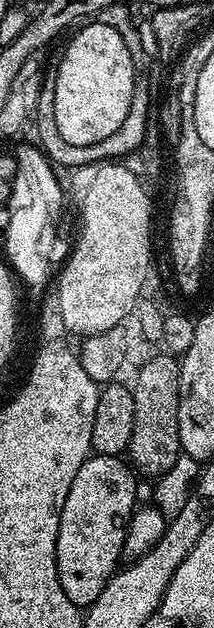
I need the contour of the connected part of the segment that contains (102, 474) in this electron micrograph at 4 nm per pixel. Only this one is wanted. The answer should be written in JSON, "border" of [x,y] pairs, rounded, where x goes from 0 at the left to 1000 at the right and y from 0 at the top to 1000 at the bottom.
{"border":[[[430,721],[308,785],[271,836],[262,904],[290,944],[364,968],[425,967],[565,901],[589,842],[645,806],[631,761],[621,745],[575,729]]]}

